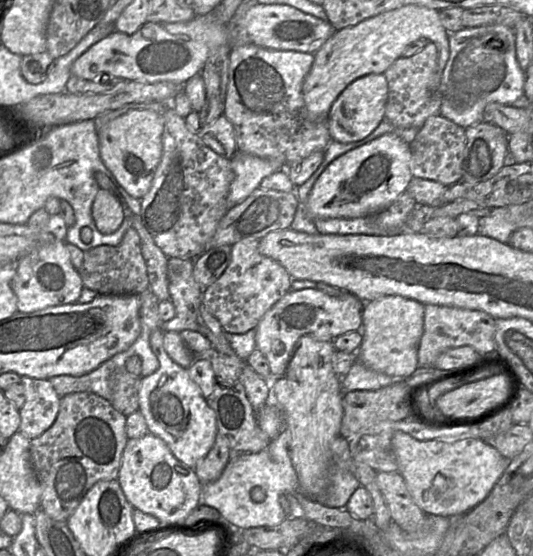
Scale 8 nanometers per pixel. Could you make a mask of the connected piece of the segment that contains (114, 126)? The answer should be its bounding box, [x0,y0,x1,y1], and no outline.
[98,110,164,199]

